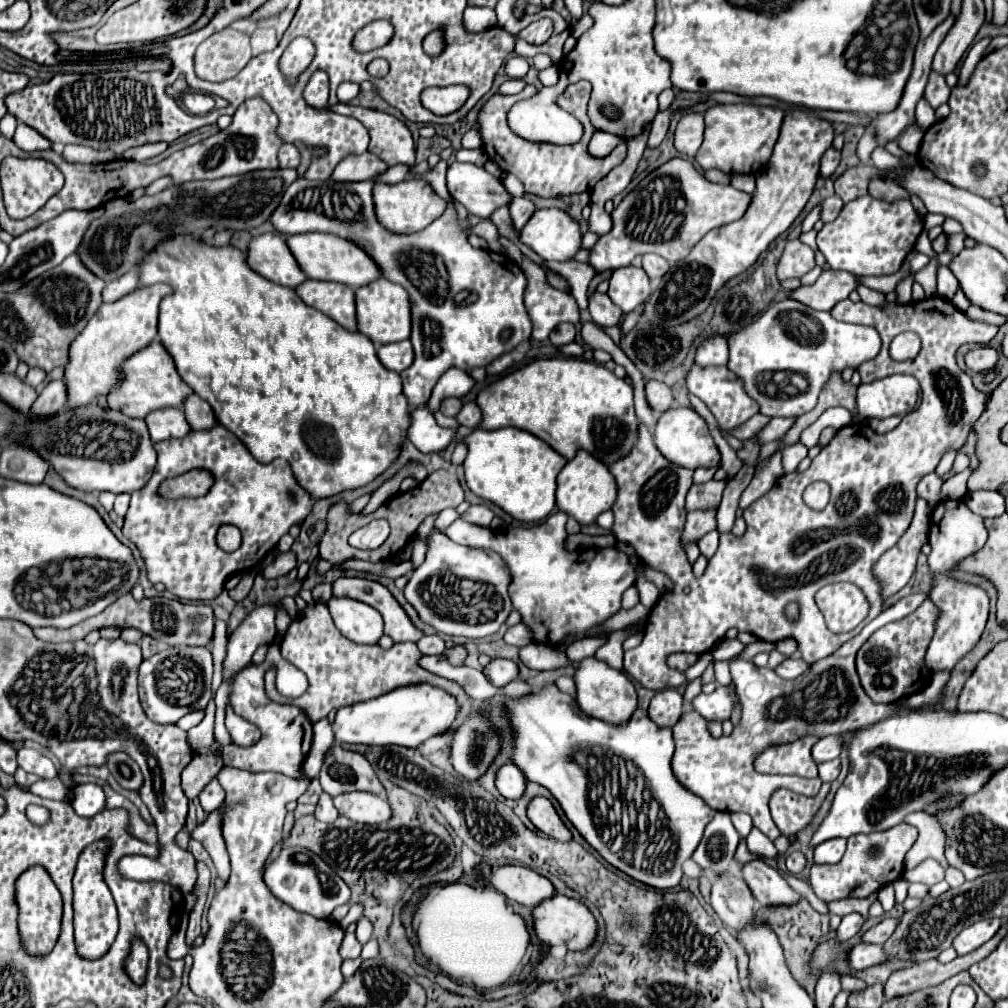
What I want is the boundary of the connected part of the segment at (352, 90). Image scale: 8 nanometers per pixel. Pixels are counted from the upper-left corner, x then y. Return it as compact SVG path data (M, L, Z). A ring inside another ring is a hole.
M342 82L340 86L338 86L338 100L340 102L350 102L356 94L358 94L358 90L360 90L360 86L356 83L352 82Z

